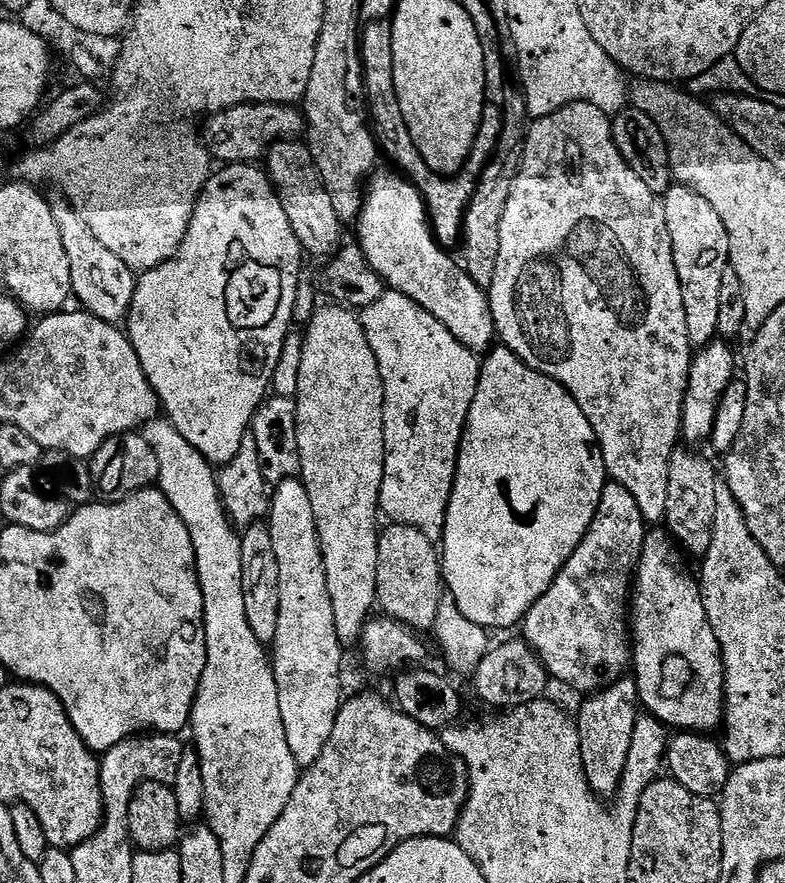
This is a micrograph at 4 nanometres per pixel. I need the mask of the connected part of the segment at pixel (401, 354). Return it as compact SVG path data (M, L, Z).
M391 290L385 291L381 300L376 300L365 312L362 312L362 323L364 333L370 342L370 350L374 350L374 358L378 358L378 366L384 383L384 473L382 474L382 490L380 491L380 512L389 516L392 524L405 524L414 530L418 530L433 542L440 542L444 539L444 527L446 526L446 510L450 502L450 494L456 477L456 459L460 453L460 439L466 426L466 418L470 414L470 406L474 402L474 394L478 390L478 378L480 377L481 357L470 351L434 314L422 310L410 298L406 298L400 292Z

